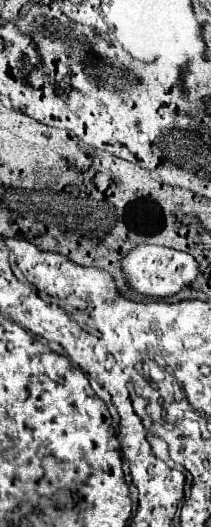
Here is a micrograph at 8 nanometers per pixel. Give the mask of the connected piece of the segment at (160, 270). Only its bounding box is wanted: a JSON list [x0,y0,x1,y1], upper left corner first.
[123,245,195,297]

